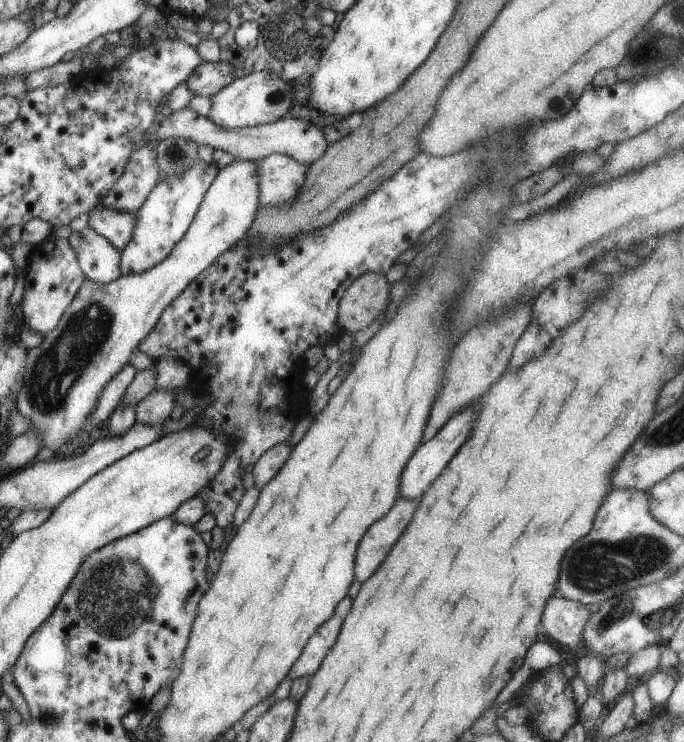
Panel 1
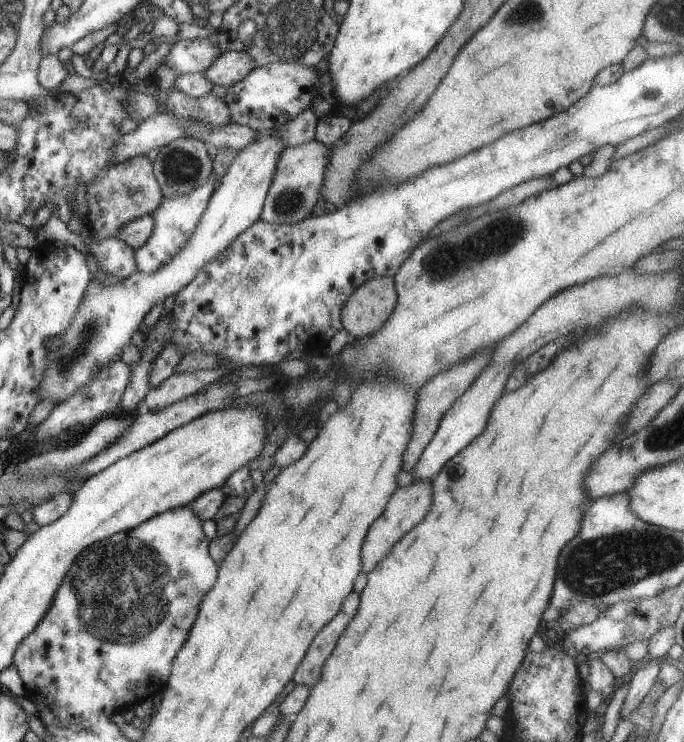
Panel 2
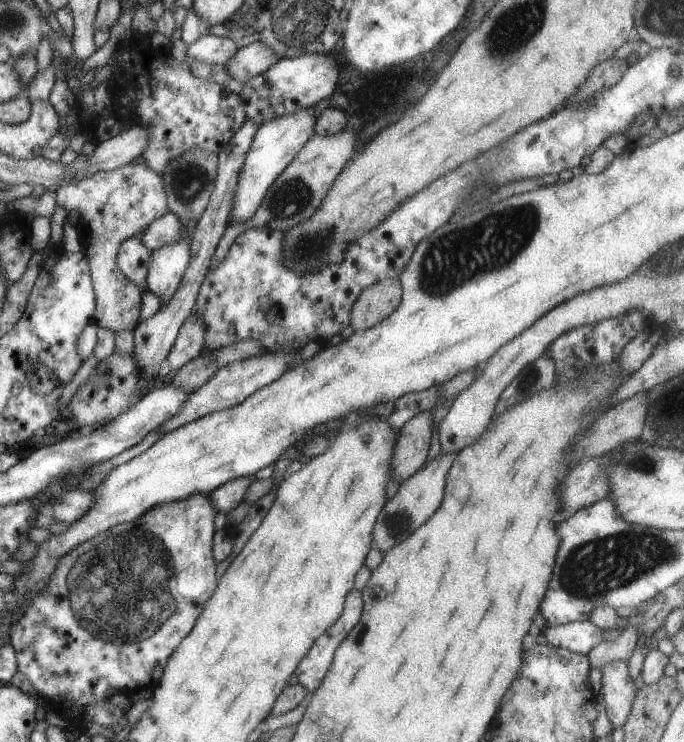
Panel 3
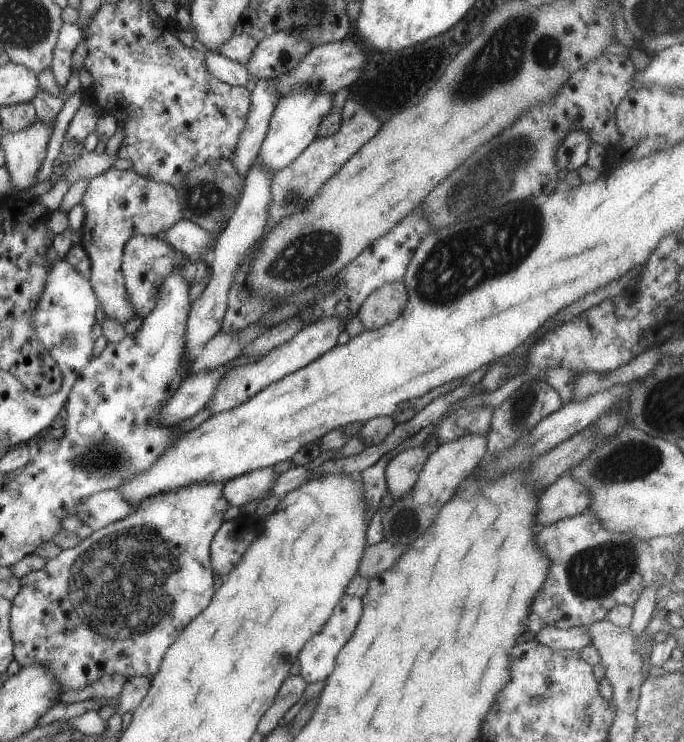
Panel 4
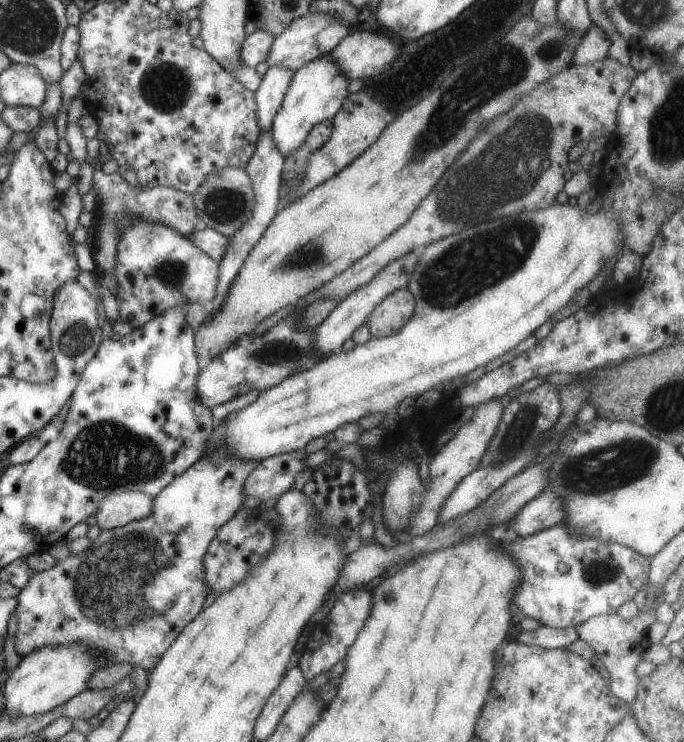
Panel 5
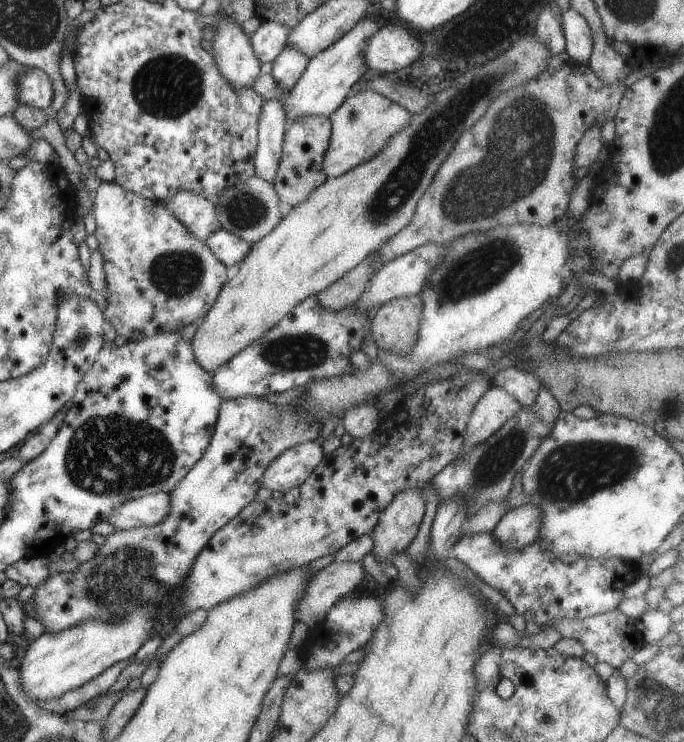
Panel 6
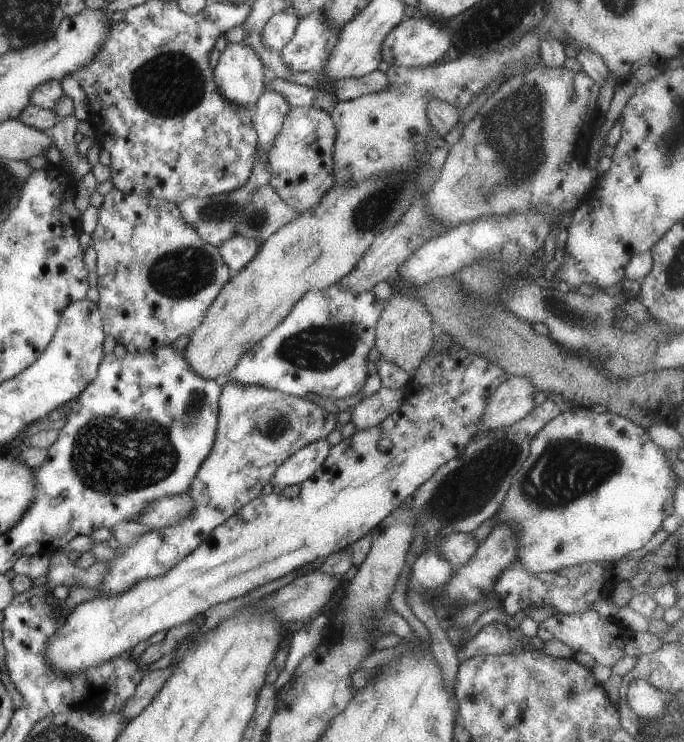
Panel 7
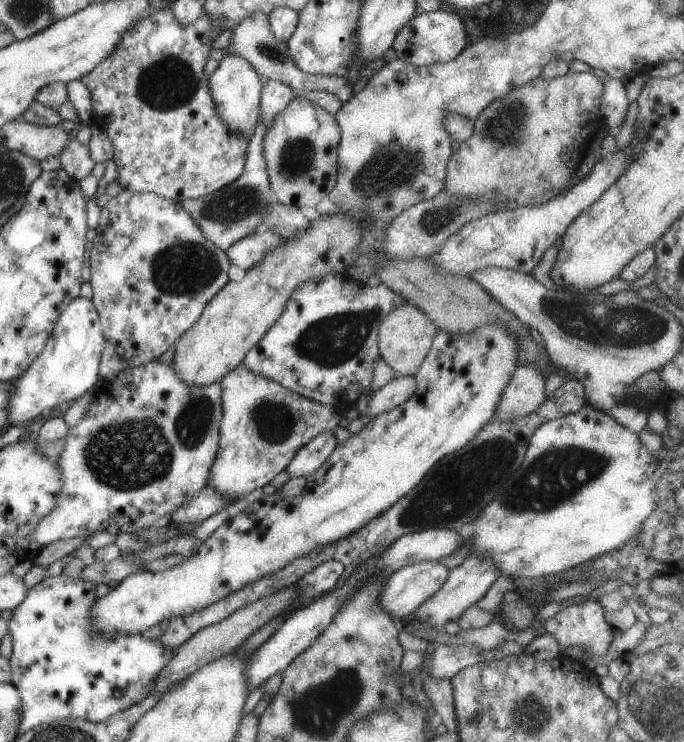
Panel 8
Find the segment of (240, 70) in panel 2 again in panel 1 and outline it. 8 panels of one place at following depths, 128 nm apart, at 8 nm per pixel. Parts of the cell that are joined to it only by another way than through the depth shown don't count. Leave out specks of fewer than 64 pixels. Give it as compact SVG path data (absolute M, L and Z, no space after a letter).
M221 60L197 65L197 68L186 78L186 85L195 95L213 96L224 86L235 80L232 66Z

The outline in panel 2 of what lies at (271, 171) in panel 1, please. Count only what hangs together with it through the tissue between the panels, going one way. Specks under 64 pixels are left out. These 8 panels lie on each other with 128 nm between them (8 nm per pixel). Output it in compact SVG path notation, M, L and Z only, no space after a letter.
M317 140L303 142L299 146L286 147L277 162L275 162L275 172L269 184L269 189L265 194L259 219L272 224L295 224L303 220L305 216L311 214L315 202L319 195L319 188L323 184L323 168L327 166L329 158L329 147L323 146Z

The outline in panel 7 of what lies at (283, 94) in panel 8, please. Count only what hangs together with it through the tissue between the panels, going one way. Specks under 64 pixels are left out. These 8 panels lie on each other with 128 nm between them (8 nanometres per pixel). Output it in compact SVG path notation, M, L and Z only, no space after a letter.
M264 88L254 105L252 122L256 131L256 148L267 156L275 136L279 134L289 104L277 94Z

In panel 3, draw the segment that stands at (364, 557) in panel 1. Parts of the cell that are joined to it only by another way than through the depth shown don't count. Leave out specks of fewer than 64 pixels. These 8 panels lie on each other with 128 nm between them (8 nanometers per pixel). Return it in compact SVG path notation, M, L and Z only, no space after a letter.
M451 452L451 454L435 456L413 476L399 483L395 494L392 494L391 498L387 498L381 512L377 514L377 520L372 529L372 545L376 550L383 554L387 553L391 546L395 546L397 542L403 542L403 538L407 538L407 534L411 534L411 530L419 528L439 508L439 502L443 498L445 474L447 474L455 454L456 452Z

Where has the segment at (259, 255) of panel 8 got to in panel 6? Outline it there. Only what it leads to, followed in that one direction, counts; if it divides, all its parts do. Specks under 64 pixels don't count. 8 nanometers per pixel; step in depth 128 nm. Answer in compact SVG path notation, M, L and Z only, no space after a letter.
M222 229L211 232L209 237L203 240L203 244L225 267L233 266L237 262L241 263L251 248L241 238L237 238L237 236L233 236L233 234Z

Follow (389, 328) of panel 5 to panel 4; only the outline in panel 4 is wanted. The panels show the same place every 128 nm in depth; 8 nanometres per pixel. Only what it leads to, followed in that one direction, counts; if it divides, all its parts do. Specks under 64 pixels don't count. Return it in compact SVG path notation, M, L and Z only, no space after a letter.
M402 280L383 284L373 290L358 307L356 317L365 330L376 330L393 322L407 303L407 292Z

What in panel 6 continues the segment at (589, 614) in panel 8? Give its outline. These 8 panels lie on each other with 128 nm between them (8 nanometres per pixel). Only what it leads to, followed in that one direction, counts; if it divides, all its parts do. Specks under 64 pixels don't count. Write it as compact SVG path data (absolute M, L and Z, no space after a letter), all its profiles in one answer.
M613 609L603 614L597 614L589 618L581 620L558 620L549 622L548 628L553 628L559 632L561 639L567 638L577 640L585 651L592 653L596 657L597 662L604 662L614 668L614 672L604 682L606 685L607 697L615 706L621 706L626 698L626 682L625 678L618 672L625 661L631 660L632 655L644 646L644 641L641 639L641 634L635 626L636 620L626 618L618 609Z

